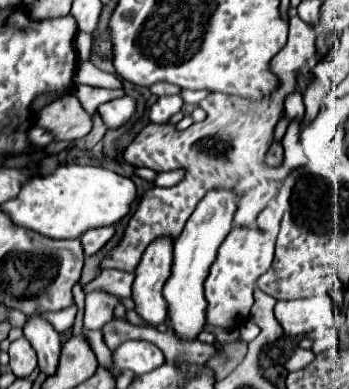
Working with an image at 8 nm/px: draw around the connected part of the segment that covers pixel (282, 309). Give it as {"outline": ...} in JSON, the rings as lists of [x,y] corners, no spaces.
{"outline":[[[315,296],[303,302],[277,302],[275,318],[285,330],[285,338],[303,336],[323,320],[333,318],[333,300],[329,296]]]}

